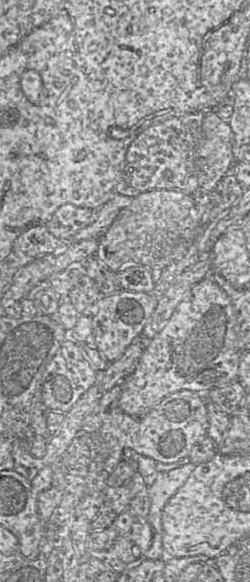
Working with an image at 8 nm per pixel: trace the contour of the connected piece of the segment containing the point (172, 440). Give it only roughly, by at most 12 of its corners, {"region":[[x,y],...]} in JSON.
{"region":[[175,392],[101,427],[105,468],[134,452],[163,463],[207,436],[206,398]]}

